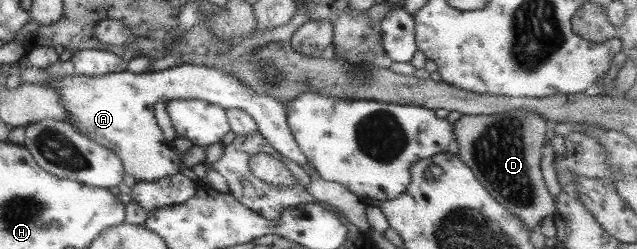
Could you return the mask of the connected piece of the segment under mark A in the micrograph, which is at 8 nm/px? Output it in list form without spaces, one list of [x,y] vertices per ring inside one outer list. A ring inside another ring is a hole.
[[[25,61],[19,66],[19,76],[21,83],[51,85],[60,105],[69,115],[71,126],[80,135],[109,149],[120,160],[124,174],[136,182],[152,182],[180,173],[180,155],[164,140],[152,112],[154,103],[176,98],[201,99],[219,105],[223,110],[236,108],[245,111],[257,125],[256,133],[277,151],[277,155],[291,167],[300,166],[307,173],[305,163],[308,161],[290,133],[282,103],[268,95],[250,91],[232,74],[224,73],[220,68],[181,63],[153,72],[130,73],[124,70],[104,75],[74,74],[51,78],[46,70],[32,67]]]

